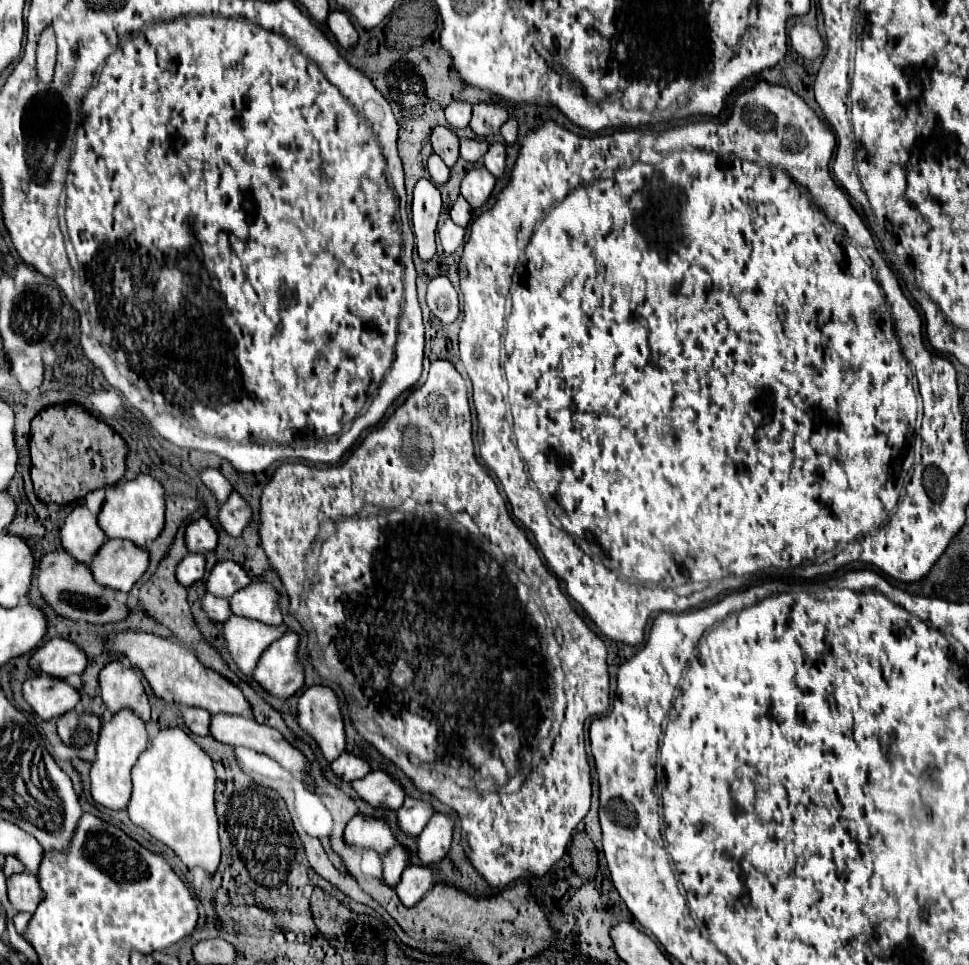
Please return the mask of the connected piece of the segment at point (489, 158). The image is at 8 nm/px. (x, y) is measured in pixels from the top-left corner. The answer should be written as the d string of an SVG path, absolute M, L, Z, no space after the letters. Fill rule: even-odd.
M492 144L488 152L484 154L484 166L492 172L492 176L502 178L506 170L506 146L504 144Z

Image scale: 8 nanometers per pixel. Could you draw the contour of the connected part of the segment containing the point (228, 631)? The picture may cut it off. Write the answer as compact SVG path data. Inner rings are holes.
M230 616L224 624L224 638L232 650L232 658L240 672L252 676L264 648L286 632L286 624L280 628L268 628L268 624L256 624L256 620L244 620L242 616Z

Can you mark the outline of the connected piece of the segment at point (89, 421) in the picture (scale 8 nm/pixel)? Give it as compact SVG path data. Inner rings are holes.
M68 402L48 406L34 418L30 456L36 496L46 504L68 504L92 490L116 484L126 472L128 444L110 424L90 414L84 406Z

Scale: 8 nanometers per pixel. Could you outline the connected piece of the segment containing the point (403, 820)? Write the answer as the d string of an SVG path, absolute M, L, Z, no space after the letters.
M408 796L404 800L404 806L398 810L398 824L404 832L418 836L424 830L424 826L428 824L432 814L434 814L434 810L428 800Z

